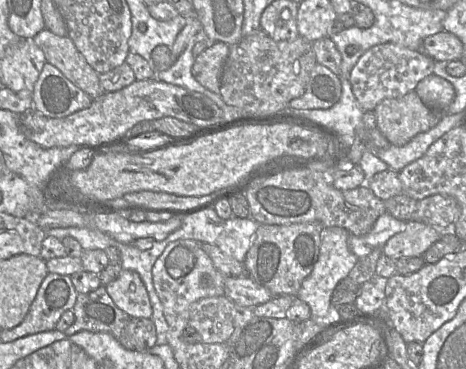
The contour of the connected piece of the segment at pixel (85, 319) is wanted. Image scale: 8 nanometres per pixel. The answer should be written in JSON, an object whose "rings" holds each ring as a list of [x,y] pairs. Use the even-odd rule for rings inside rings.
{"rings":[[[104,286],[86,294],[78,294],[72,311],[75,321],[64,331],[66,335],[82,330],[106,332],[125,349],[136,350],[136,345],[125,335],[125,327],[131,317],[116,306]]]}

